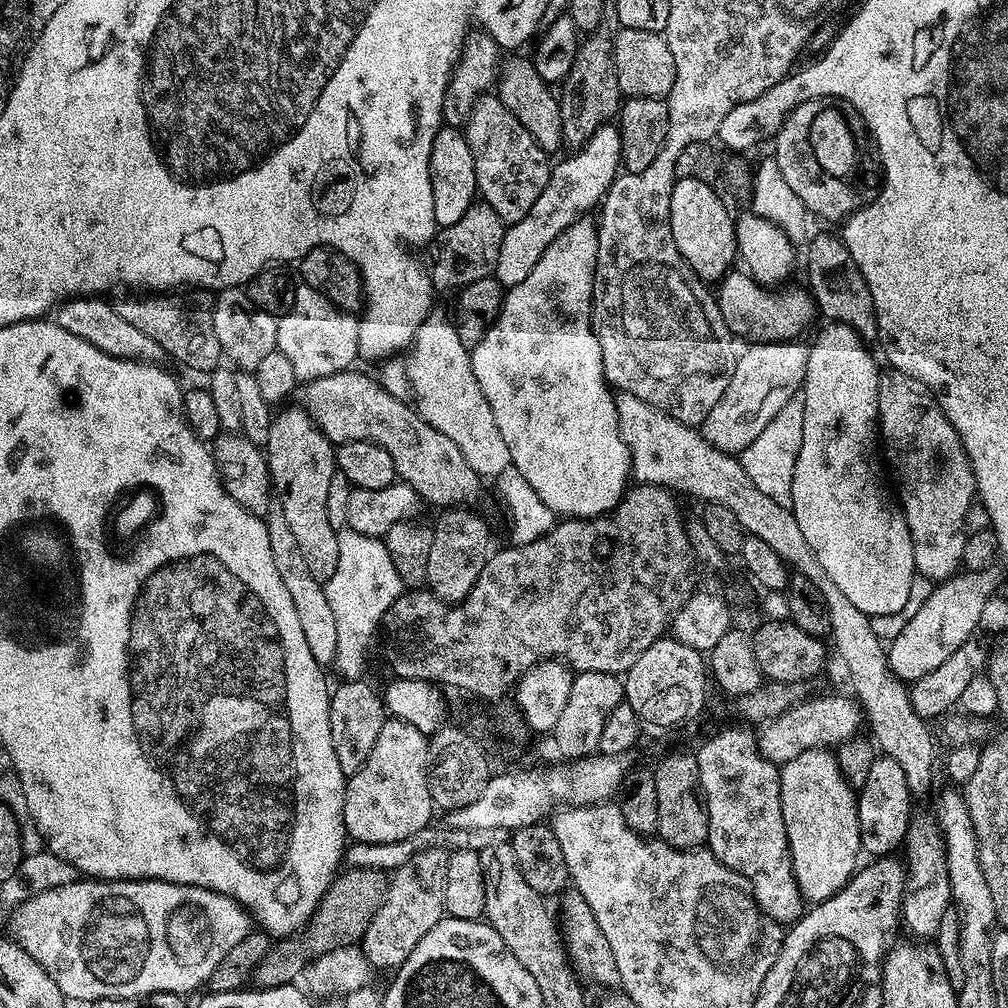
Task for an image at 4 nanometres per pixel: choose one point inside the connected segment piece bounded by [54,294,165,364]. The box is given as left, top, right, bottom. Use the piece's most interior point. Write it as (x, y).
(88, 317)

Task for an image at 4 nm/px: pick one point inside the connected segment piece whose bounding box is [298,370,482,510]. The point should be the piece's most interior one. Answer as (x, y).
(347, 406)

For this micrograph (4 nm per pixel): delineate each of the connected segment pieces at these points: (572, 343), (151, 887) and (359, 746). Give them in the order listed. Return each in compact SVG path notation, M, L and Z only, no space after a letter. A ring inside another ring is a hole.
M588 218L576 220L562 234L558 234L558 238L554 242L550 242L550 246L546 246L546 254L542 254L542 258L538 258L538 266L534 266L534 270L530 270L530 274L522 282L518 282L518 286L507 289L504 293L504 305L500 308L498 318L486 330L486 334L471 349L472 369L474 370L474 378L478 378L478 386L482 386L482 394L486 394L486 402L490 402L490 410L494 410L494 422L498 422L498 430L502 430L502 439L505 440L506 446L510 446L510 458L512 459L511 467L518 470L518 474L522 474L522 478L526 478L526 482L530 482L530 486L534 490L534 494L538 494L538 498L542 498L542 502L546 502L546 506L550 506L550 510L555 512L560 518L575 518L578 520L590 520L593 516L604 516L611 508L618 506L618 502L624 493L630 487L630 477L632 475L632 455L626 446L626 442L620 433L620 423L618 422L618 410L616 409L616 396L610 387L608 380L604 377L604 366L602 364L602 346L598 346L598 338L592 332L592 291L594 290L594 278L596 277L596 259L598 258L598 242L596 241L596 224L588 221Z
M79 878L73 884L46 890L28 901L22 902L12 910L11 915L6 920L6 925L8 925L7 935L15 940L18 946L22 946L22 950L26 950L26 954L30 954L30 958L34 958L34 962L38 962L42 966L42 970L46 970L46 974L50 974L50 978L54 978L58 990L62 990L62 994L69 1001L85 1000L85 1002L91 1002L106 998L129 1000L135 996L149 996L152 992L189 994L188 992L194 991L195 988L203 989L207 985L208 979L214 974L214 970L217 970L218 966L221 965L226 954L230 954L230 950L234 946L238 946L238 942L242 942L253 931L254 920L248 909L238 903L235 898L209 888L199 888L189 884L171 884L165 880Z
M367 679L337 683L328 702L332 753L338 758L338 766L342 766L345 778L355 774L366 762L366 758L370 758L370 750L374 750L374 742L378 742L378 734L386 719L381 693L376 693L368 683Z

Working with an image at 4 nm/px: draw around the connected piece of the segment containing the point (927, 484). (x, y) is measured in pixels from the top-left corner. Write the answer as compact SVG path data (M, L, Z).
M889 367L881 371L878 382L878 410L880 411L878 436L882 441L882 456L890 469L891 479L892 476L896 479L894 492L898 497L900 509L904 512L910 538L914 542L916 571L921 577L933 582L949 580L951 576L961 571L964 563L966 539L964 523L968 520L972 500L974 504L977 499L976 479L964 444L958 438L954 426L950 426L946 414L930 394L930 390L922 386L922 382L902 374L897 368Z

